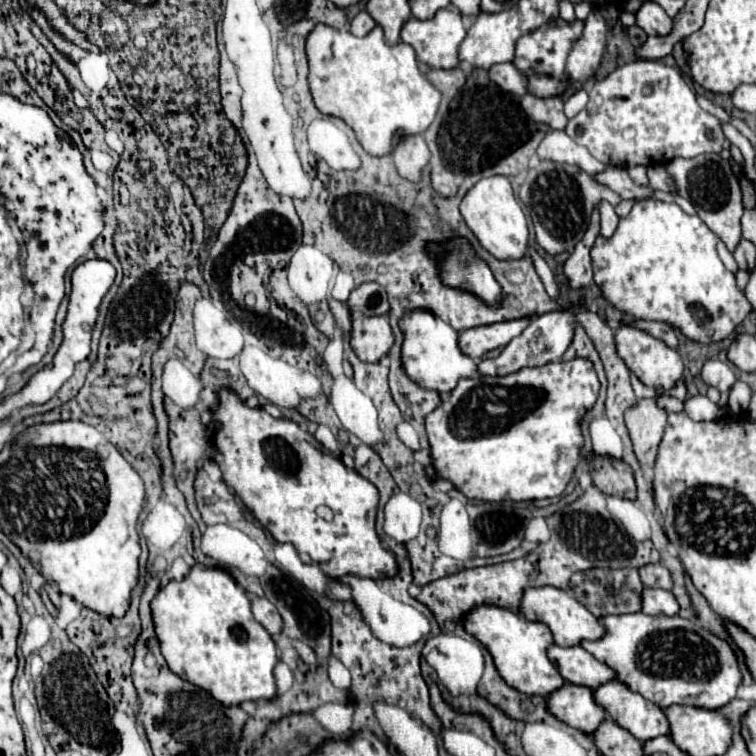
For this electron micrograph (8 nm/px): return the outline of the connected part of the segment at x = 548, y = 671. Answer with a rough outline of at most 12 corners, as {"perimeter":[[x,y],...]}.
{"perimeter":[[479,606],[465,630],[511,688],[549,696],[567,684],[547,656],[547,624]]}

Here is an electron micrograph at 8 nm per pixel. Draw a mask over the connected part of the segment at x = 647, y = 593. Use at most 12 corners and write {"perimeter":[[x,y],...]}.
{"perimeter":[[645,588],[643,612],[677,616],[679,602],[669,590]]}

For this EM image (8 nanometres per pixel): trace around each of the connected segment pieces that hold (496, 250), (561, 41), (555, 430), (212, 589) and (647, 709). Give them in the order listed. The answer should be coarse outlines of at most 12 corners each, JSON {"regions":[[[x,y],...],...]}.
{"regions":[[[505,176],[479,180],[461,214],[497,260],[521,260],[527,218]],[[555,20],[517,42],[513,64],[541,98],[567,88],[583,22]],[[589,358],[459,380],[427,418],[441,478],[555,498],[601,382]],[[225,570],[151,602],[173,674],[223,706],[273,700],[271,634]],[[623,682],[593,692],[637,740],[671,736],[665,712]]]}

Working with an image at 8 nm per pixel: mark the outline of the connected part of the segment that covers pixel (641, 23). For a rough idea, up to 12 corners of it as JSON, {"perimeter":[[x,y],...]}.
{"perimeter":[[643,2],[637,26],[647,36],[667,36],[673,20],[655,2]]}

